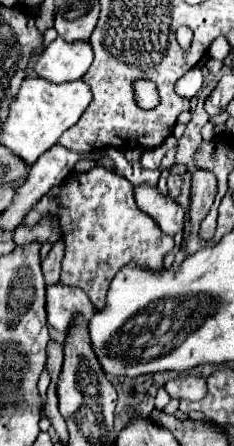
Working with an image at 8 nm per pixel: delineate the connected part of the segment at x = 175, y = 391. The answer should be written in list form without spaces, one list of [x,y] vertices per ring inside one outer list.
[[[198,376],[170,380],[164,388],[166,388],[170,398],[178,398],[178,400],[198,402],[206,396],[206,382],[204,382],[204,378],[198,378]]]

